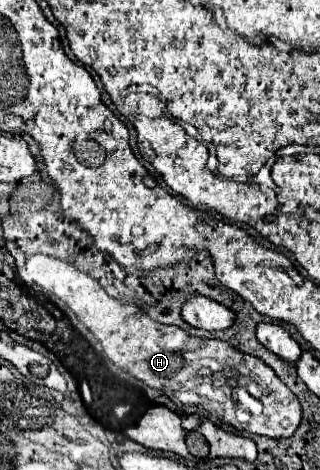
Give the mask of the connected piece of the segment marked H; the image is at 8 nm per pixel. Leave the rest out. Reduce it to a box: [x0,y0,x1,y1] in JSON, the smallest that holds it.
[26,254,302,438]

